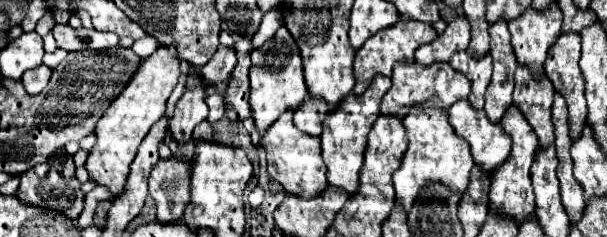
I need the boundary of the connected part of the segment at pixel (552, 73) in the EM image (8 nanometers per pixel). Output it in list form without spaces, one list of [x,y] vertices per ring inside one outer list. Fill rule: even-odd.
[[[566,31],[560,33],[558,41],[552,45],[552,51],[548,51],[548,59],[544,61],[544,73],[548,75],[548,79],[554,83],[554,89],[560,91],[566,97],[568,103],[568,121],[570,121],[570,133],[572,139],[576,139],[576,135],[580,135],[580,129],[586,121],[586,99],[584,99],[584,77],[580,75],[580,35]]]

